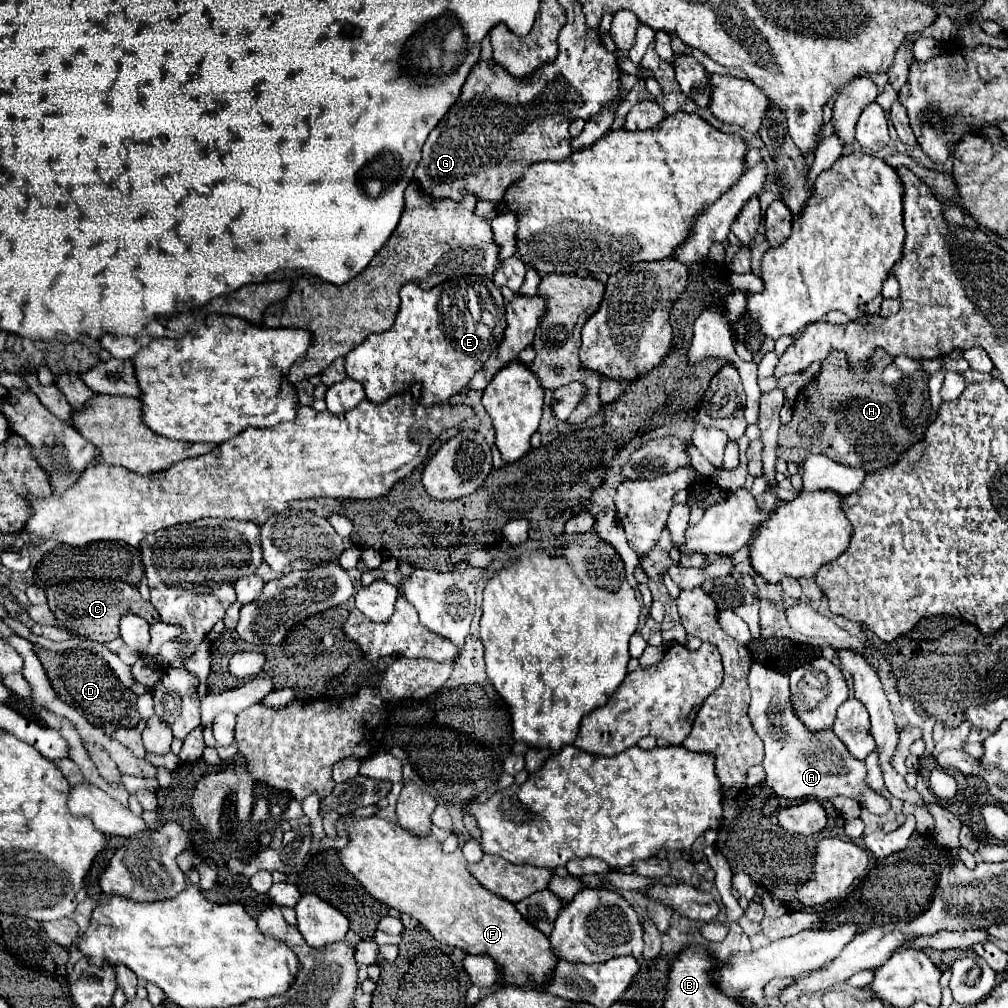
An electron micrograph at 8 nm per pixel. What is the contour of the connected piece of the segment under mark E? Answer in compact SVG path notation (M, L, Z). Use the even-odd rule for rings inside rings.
M460 277L444 281L434 289L420 289L416 283L408 283L400 289L400 311L396 323L386 333L368 335L356 349L346 355L346 373L364 385L366 397L372 403L384 403L396 393L404 393L406 385L422 385L419 402L424 406L448 403L450 397L458 395L474 377L474 373L484 367L488 357L496 351L506 329L504 299L500 289L488 277Z

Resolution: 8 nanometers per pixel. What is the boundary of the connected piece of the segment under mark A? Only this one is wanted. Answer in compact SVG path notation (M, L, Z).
M752 663L748 673L748 685L752 691L750 701L750 721L754 731L764 741L764 771L766 785L774 789L778 797L800 801L800 799L818 799L830 801L838 795L850 797L860 803L864 809L876 815L884 815L890 811L890 801L880 793L866 787L866 763L852 759L850 751L844 743L834 735L834 731L810 733L800 719L794 715L788 675L766 669L758 663Z

